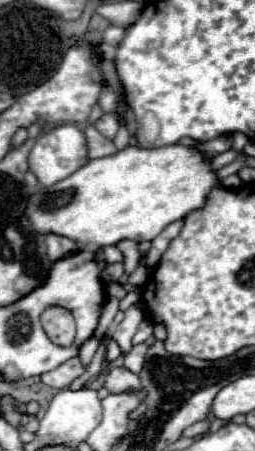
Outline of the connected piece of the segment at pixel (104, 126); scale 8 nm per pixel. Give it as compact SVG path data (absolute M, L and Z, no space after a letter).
M103 113L97 121L95 121L95 125L93 125L101 135L105 135L105 137L109 137L109 139L113 139L115 137L115 133L117 133L117 127L119 127L119 123L117 123L117 119L115 119L115 115L113 113Z

